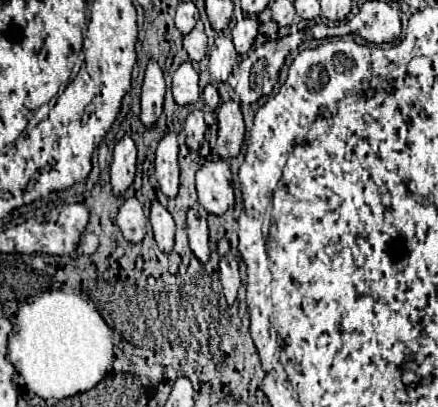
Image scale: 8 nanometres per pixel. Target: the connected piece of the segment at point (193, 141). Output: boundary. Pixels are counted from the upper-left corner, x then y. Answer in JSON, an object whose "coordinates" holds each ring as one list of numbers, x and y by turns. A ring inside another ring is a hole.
{"coordinates":[[192,110,190,116,184,122,184,134,186,134,186,146,190,150,198,150,204,140,204,116,202,110]]}

